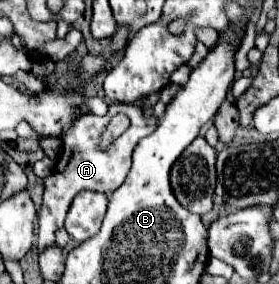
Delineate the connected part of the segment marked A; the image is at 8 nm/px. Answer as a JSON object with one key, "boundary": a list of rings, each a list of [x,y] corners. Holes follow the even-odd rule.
{"boundary":[[[110,105],[108,115],[98,117],[98,115],[84,115],[80,117],[74,127],[70,129],[70,133],[66,133],[66,137],[62,139],[62,153],[58,157],[56,169],[50,177],[44,179],[44,197],[42,197],[42,209],[40,209],[40,229],[38,229],[38,253],[42,249],[46,249],[48,245],[54,243],[54,233],[56,229],[64,227],[64,219],[68,213],[68,207],[72,203],[72,199],[80,193],[80,191],[100,191],[100,193],[112,193],[116,191],[126,175],[128,175],[128,165],[130,165],[130,155],[132,149],[136,147],[136,143],[150,135],[158,125],[158,117],[144,113],[138,105]],[[116,113],[124,113],[130,117],[130,127],[116,137],[108,147],[100,147],[100,137],[102,131],[106,129],[106,125],[110,123],[110,119]]]}

